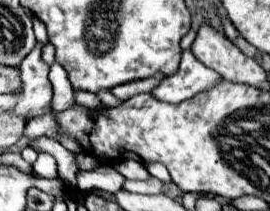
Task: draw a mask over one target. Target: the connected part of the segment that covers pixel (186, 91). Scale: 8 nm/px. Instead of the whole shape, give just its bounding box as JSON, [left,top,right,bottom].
[151,51,221,103]

